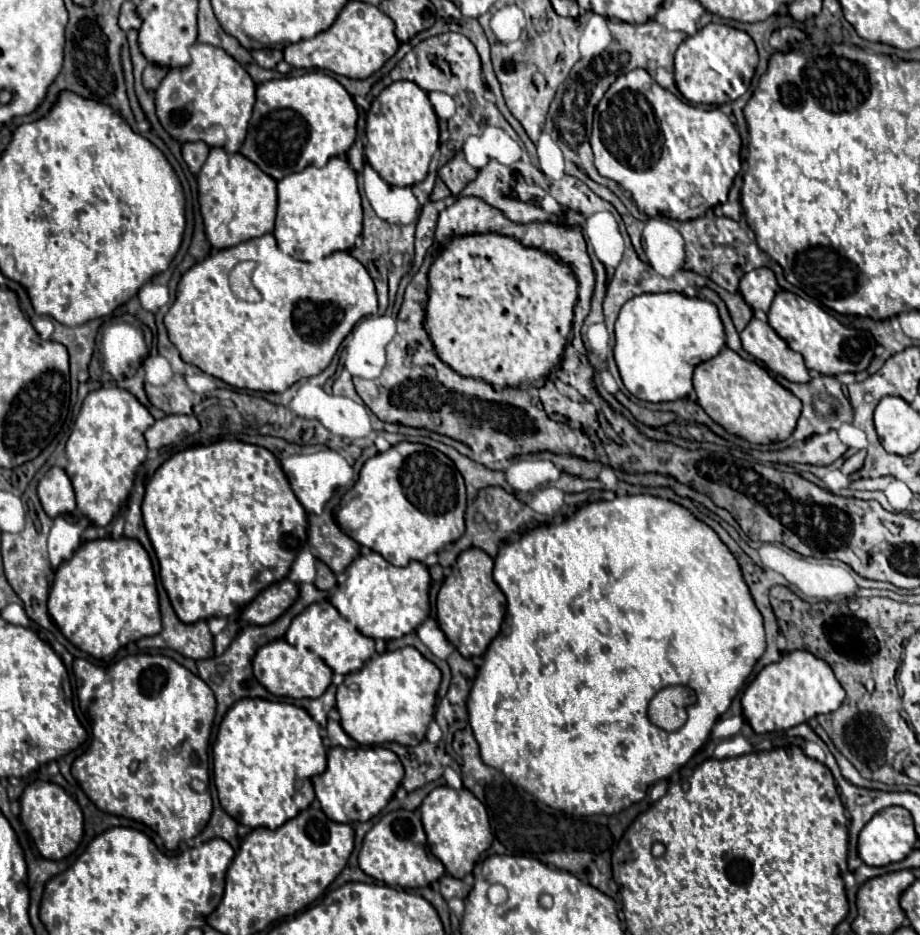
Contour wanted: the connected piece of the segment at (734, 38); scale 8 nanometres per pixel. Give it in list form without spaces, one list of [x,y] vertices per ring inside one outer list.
[[[709,23],[693,37],[687,37],[675,53],[675,83],[689,103],[725,105],[741,97],[759,63],[753,39],[735,27]]]

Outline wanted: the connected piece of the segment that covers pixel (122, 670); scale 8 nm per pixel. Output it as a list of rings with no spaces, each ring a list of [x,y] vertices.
[[[151,653],[127,655],[127,657],[123,657],[121,661],[117,661],[113,665],[95,665],[89,659],[75,659],[73,671],[75,671],[75,679],[77,679],[77,697],[79,697],[79,701],[83,701],[83,705],[87,705],[87,711],[89,711],[89,717],[91,717],[91,743],[89,743],[87,751],[81,757],[77,757],[73,761],[73,765],[71,765],[71,773],[79,781],[81,789],[87,793],[87,797],[101,811],[121,815],[121,817],[127,817],[127,819],[135,819],[135,821],[141,821],[147,827],[151,827],[155,833],[161,835],[167,849],[177,849],[181,845],[181,841],[193,839],[207,825],[207,821],[211,817],[211,809],[213,809],[209,791],[197,793],[197,791],[191,789],[191,783],[195,779],[201,781],[201,783],[207,783],[207,779],[209,779],[207,747],[209,747],[211,727],[213,727],[213,719],[215,719],[215,695],[209,689],[209,685],[203,683],[203,679],[193,675],[189,669],[179,665],[175,659],[171,659],[167,655],[151,655]]]

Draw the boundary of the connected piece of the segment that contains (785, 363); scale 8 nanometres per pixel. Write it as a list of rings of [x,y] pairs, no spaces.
[[[753,317],[749,325],[741,331],[741,341],[743,349],[749,355],[763,361],[771,371],[787,377],[789,381],[807,383],[811,379],[803,357],[791,351],[767,321]]]

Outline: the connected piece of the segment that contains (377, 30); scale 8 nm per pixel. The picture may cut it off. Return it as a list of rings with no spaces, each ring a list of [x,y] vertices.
[[[349,1],[327,31],[315,35],[313,39],[287,45],[283,55],[291,67],[327,69],[351,79],[365,79],[371,73],[379,71],[383,63],[395,55],[399,41],[393,33],[393,27],[395,25],[391,17],[385,15],[379,7],[361,1]]]

